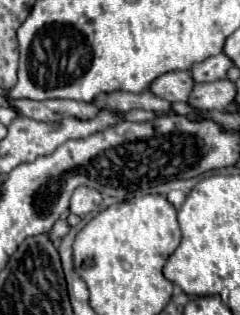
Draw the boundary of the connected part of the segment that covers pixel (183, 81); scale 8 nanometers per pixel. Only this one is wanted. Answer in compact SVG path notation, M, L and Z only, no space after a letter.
M170 71L170 73L156 77L150 83L150 91L156 97L166 99L170 103L186 101L192 87L194 87L194 79L190 77L190 71Z

